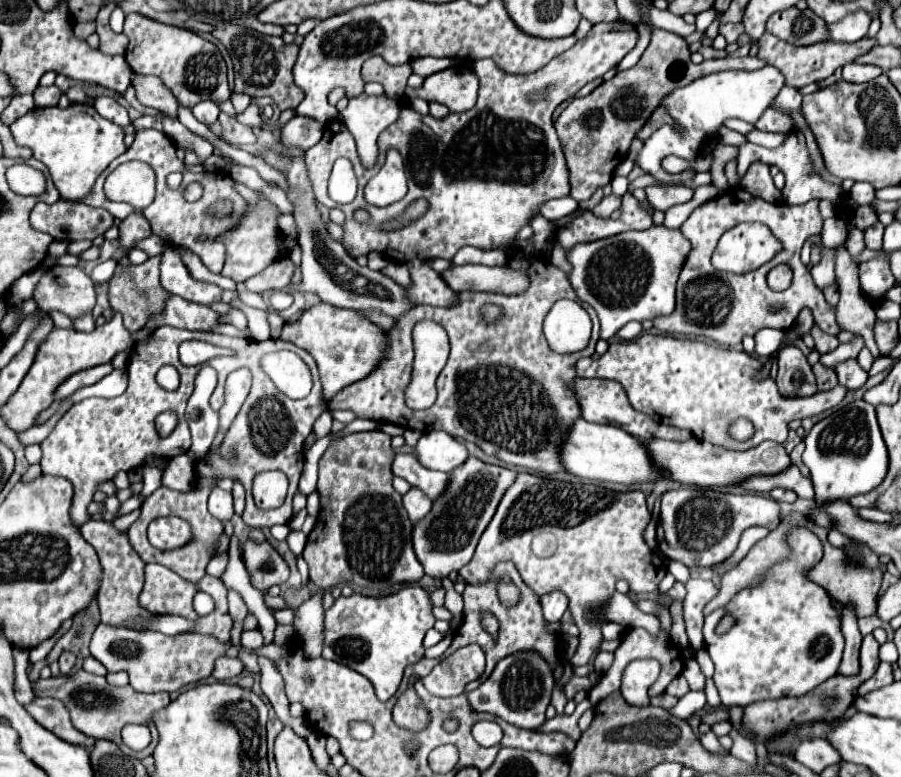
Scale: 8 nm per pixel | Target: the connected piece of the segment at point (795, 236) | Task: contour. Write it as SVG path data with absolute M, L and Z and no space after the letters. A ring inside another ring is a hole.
M731 187L725 193L717 195L715 199L699 205L681 225L681 233L691 241L691 253L687 255L687 261L677 281L677 307L669 317L657 317L653 321L655 329L659 329L661 333L703 335L721 345L735 347L741 343L743 335L755 335L763 327L789 329L797 319L797 313L803 307L809 307L822 331L829 335L839 335L841 327L835 317L835 307L831 307L825 301L821 289L817 289L817 285L813 283L809 269L799 259L803 243L813 235L821 235L821 229L823 229L823 217L819 213L819 199L803 205L769 203L763 201L761 197L751 197L751 193L747 193L743 187ZM743 221L765 223L771 229L771 233L783 243L783 251L773 261L751 273L735 275L715 271L715 267L711 265L711 253L715 243L725 231ZM781 263L795 265L795 279L791 281L789 289L775 293L767 285L767 273ZM771 305L781 305L781 309L777 313L771 313L769 311Z

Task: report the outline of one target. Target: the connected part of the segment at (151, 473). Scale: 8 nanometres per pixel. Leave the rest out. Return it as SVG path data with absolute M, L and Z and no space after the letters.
M145 465L143 467L143 489L141 489L141 501L145 501L155 489L159 489L161 485L161 475L163 471L159 471L157 467L151 467L151 465Z

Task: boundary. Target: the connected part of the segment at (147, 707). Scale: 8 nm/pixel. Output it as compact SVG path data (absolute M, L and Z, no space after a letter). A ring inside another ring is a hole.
M83 669L73 673L73 675L59 675L59 677L49 677L49 679L37 679L33 683L33 693L35 695L51 695L55 699L61 699L69 713L71 713L71 721L75 725L77 731L81 731L83 735L87 737L93 737L93 739L109 739L109 741L115 741L119 745L119 749L129 755L129 757L137 757L137 759L143 759L147 755L153 753L153 747L157 745L157 729L153 727L153 723L149 723L153 711L159 711L163 707L169 705L169 693L151 693L151 695L145 695L145 693L137 693L131 689L131 685L127 687L113 687L105 681L105 677L99 677L99 675L93 675L93 673L85 673ZM127 723L137 723L137 725L147 725L149 723L149 729L151 729L151 735L153 735L153 741L149 743L149 749L143 749L143 751L133 751L129 749L123 741L121 741L121 729L127 725Z

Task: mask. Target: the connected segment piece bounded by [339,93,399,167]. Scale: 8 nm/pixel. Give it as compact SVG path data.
M387 95L351 97L349 105L339 113L339 121L353 133L357 151L365 167L373 167L377 159L377 137L399 117L399 103Z

